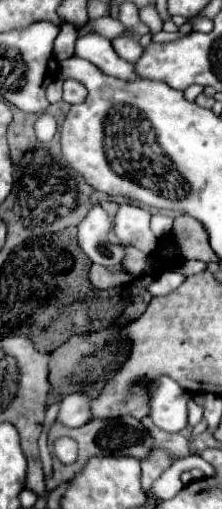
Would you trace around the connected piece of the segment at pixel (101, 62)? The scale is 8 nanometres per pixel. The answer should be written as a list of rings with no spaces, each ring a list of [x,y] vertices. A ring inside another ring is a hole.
[[[97,34],[79,36],[77,44],[75,44],[75,56],[93,62],[107,76],[115,76],[115,78],[121,78],[121,80],[127,80],[127,82],[141,78],[135,72],[135,66],[131,62],[123,60],[113,50],[111,42],[103,36],[97,36]]]

